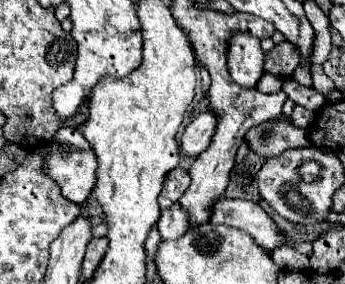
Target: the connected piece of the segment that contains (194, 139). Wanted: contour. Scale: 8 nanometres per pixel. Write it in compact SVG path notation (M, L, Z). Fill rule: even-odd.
M209 107L201 109L191 119L191 123L185 127L185 133L181 135L181 149L183 149L183 153L187 157L201 155L209 147L211 137L215 133L215 127L217 127L217 115Z

